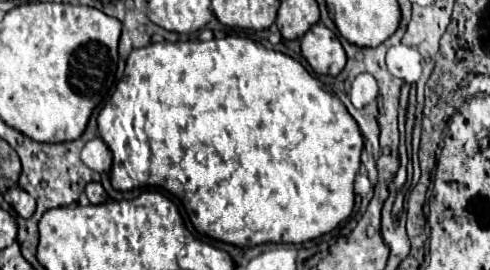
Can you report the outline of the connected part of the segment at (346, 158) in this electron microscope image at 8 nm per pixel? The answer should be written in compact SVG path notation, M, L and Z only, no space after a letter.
M226 35L213 41L183 41L151 43L141 49L133 49L125 75L117 84L111 101L101 109L97 117L99 135L113 151L111 185L117 191L131 191L135 187L163 187L173 193L187 209L193 227L211 239L225 241L237 247L255 247L263 243L305 243L317 239L337 228L347 220L354 208L355 175L361 167L363 137L355 119L349 115L341 99L329 91L317 77L313 77L299 61L273 49L265 49L249 37Z

